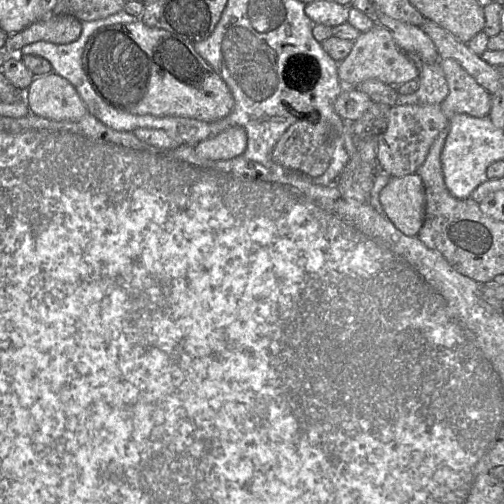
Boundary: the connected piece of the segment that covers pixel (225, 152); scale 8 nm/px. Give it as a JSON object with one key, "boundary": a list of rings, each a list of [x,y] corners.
{"boundary":[[[235,126],[198,143],[195,145],[195,151],[205,159],[219,161],[242,155],[246,147],[246,130],[243,127]]]}

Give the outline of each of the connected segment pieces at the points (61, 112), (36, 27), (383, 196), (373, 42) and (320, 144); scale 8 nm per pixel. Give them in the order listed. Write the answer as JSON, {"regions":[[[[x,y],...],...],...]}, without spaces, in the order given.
{"regions":[[[[54,72],[35,77],[27,90],[20,92],[24,92],[30,112],[38,116],[54,120],[77,121],[89,113],[74,86]]],[[[50,16],[8,35],[4,49],[8,52],[18,52],[25,45],[38,41],[69,44],[79,38],[81,31],[82,21],[73,16]]],[[[419,175],[392,177],[379,195],[384,216],[407,236],[417,236],[424,221],[425,191]]],[[[380,24],[362,32],[353,41],[353,48],[349,55],[338,64],[341,84],[350,87],[358,87],[361,82],[368,79],[376,79],[384,84],[397,87],[410,80],[418,79],[419,74],[420,69],[415,60],[398,47],[389,30]]],[[[298,120],[277,141],[271,159],[274,163],[311,179],[322,176],[331,161],[327,123]]]]}

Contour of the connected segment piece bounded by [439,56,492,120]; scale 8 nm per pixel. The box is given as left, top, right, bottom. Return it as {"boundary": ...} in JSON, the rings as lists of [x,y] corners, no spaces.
{"boundary":[[[439,56],[439,63],[449,87],[447,97],[440,103],[444,115],[449,120],[460,113],[477,118],[488,116],[492,107],[490,93],[456,60]]]}

